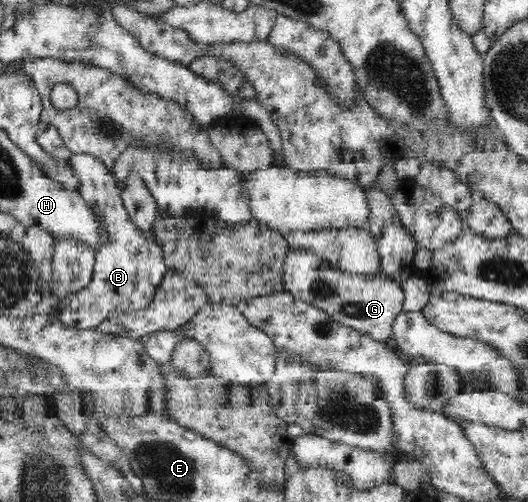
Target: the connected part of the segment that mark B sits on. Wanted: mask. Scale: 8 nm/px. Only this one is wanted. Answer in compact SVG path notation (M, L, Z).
M86 153L73 154L69 162L73 164L75 174L81 180L79 193L96 215L96 220L100 221L107 237L94 249L96 260L89 285L60 299L57 313L67 326L90 328L98 326L116 313L144 308L152 300L156 287L168 267L163 248L156 239L151 238L151 234L145 234L131 220L123 204L121 184L113 174L112 168L107 168L99 157Z

